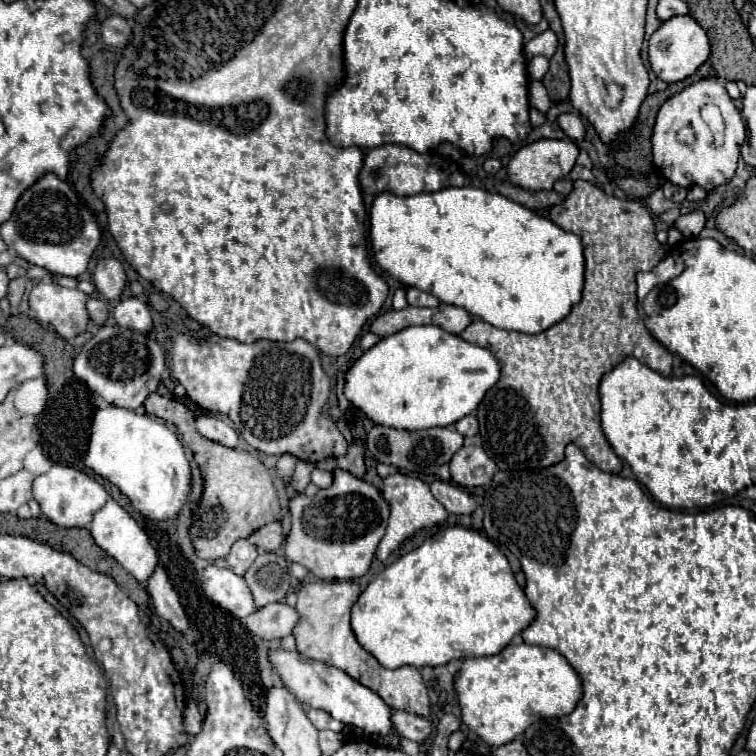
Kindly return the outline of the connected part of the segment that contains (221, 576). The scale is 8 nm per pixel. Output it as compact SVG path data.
M216 565L204 567L200 587L212 603L230 611L238 619L246 619L250 613L256 611L252 593L244 577L232 573L232 569L220 569Z

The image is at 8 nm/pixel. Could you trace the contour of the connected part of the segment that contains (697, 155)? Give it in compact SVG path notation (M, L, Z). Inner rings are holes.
M702 79L702 81L688 85L684 91L672 95L660 107L650 141L652 141L654 165L660 169L660 173L668 181L682 185L686 189L692 185L700 185L706 191L712 191L712 189L728 183L734 177L736 163L740 157L740 145L746 141L746 125L740 117L740 111L734 107L732 99L728 97L726 89L716 79ZM710 103L720 107L720 113L724 113L724 145L720 145L720 149L716 149L714 137L700 117L700 109L704 105L710 105ZM682 125L692 125L696 129L696 143L694 145L678 143L676 131Z

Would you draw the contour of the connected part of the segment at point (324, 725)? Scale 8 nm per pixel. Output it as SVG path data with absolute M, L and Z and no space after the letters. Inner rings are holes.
M308 709L308 719L314 723L316 729L330 729L330 731L342 731L344 723L336 721L330 713L322 709Z

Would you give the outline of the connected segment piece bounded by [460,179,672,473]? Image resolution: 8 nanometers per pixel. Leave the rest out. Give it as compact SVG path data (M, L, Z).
M576 179L572 193L560 205L550 207L548 213L558 227L582 239L584 261L586 261L584 293L580 303L572 307L568 317L564 317L560 323L536 335L504 331L476 317L472 319L468 329L460 333L464 341L488 349L498 359L500 365L500 381L496 381L496 385L488 389L484 401L476 409L480 435L484 439L482 447L488 453L488 457L496 461L498 469L542 469L560 463L564 459L564 447L568 443L574 443L584 451L584 455L598 469L608 473L620 473L622 463L600 429L598 385L602 375L614 369L626 357L634 355L636 359L642 361L642 349L644 349L644 363L650 369L662 375L672 373L670 351L664 345L660 345L656 337L648 333L636 309L636 273L654 269L656 263L664 259L666 247L656 241L652 215L640 201L628 201L628 199L618 199L614 195L606 195L600 187L582 179Z

